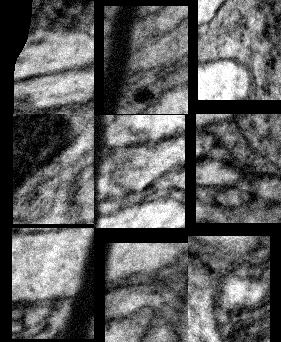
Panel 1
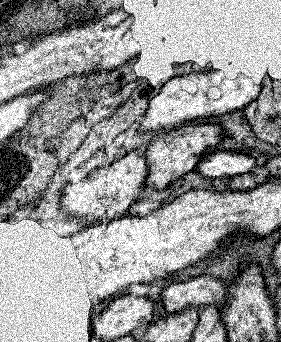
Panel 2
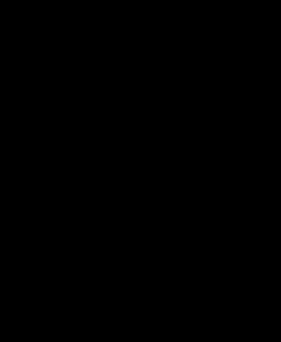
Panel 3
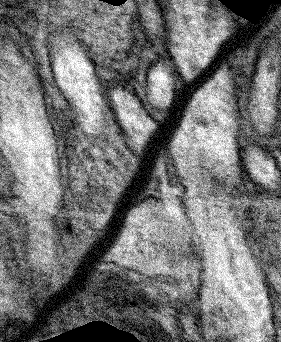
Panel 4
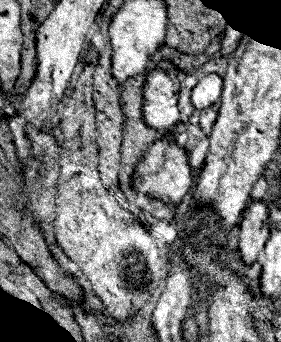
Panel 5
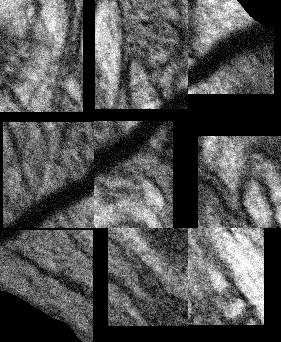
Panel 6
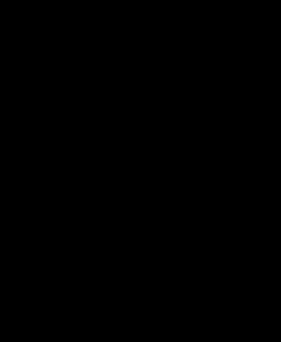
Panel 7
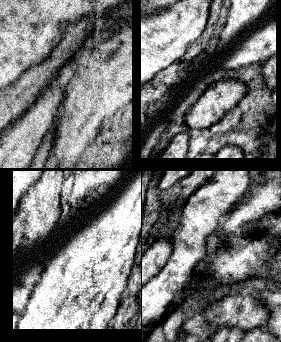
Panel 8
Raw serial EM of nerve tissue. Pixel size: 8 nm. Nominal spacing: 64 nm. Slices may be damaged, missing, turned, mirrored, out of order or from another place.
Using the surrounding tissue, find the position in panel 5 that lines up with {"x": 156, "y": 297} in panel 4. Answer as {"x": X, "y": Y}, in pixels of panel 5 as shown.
{"x": 92, "y": 307}

